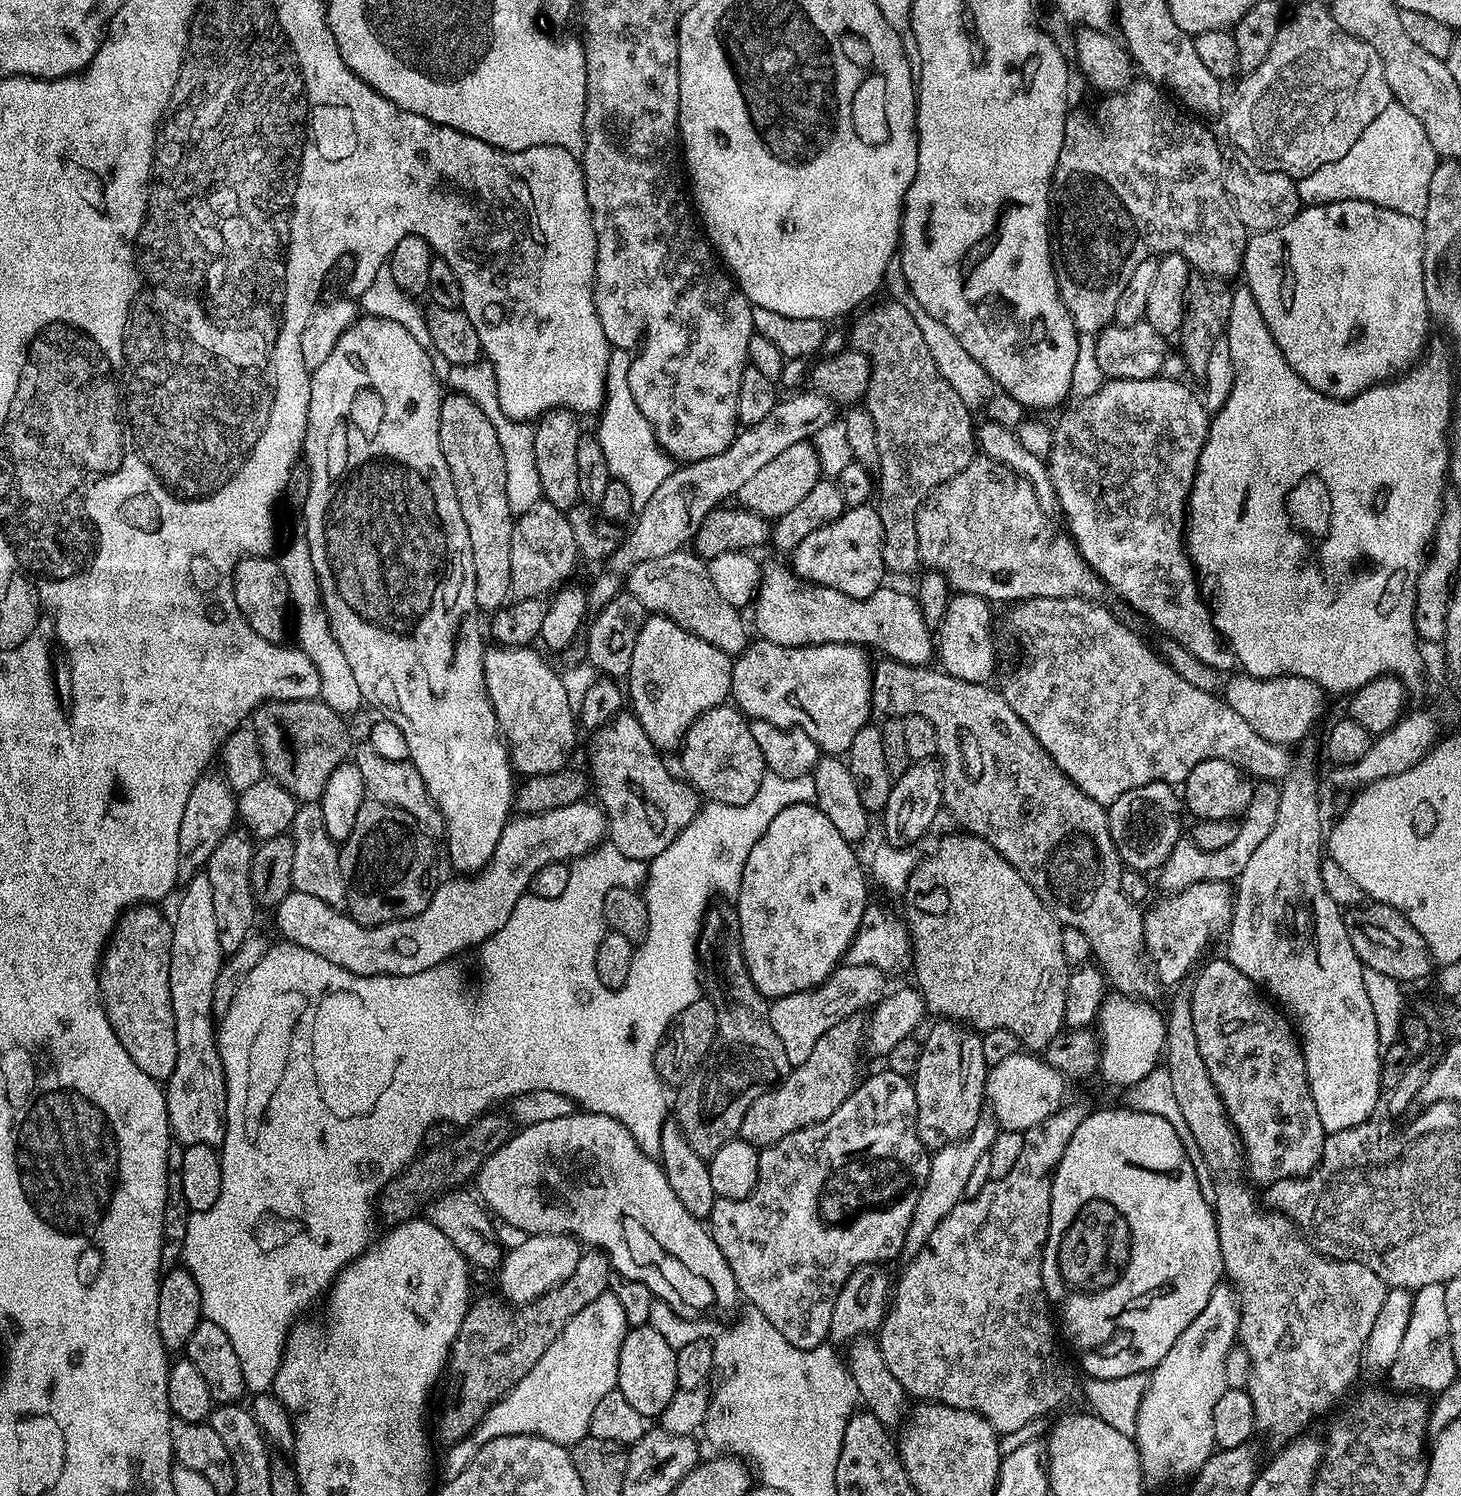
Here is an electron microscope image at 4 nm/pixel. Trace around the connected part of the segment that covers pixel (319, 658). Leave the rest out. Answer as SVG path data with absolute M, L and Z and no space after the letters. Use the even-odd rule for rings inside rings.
M315 576L312 580L312 608L306 612L306 616L304 616L304 608L300 608L294 613L294 640L296 636L295 643L310 658L310 662L314 662L314 666L318 670L320 675L319 699L323 700L326 706L330 706L330 710L348 718L351 717L351 712L362 708L364 695L362 690L356 688L354 674L346 662L346 654L342 654L342 646L338 646L338 642L330 630L330 622L324 604L318 604L318 602L322 602L322 594L320 593L320 583Z

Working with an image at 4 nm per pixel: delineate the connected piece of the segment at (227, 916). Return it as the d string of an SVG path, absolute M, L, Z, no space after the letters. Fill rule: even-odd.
M233 830L226 834L226 838L222 838L222 842L218 842L218 846L214 846L207 853L206 873L210 880L211 893L214 894L215 925L218 926L220 950L224 954L238 950L242 942L253 935L255 929L252 927L256 924L258 905L256 895L252 893L250 886L253 851L253 837L247 831Z

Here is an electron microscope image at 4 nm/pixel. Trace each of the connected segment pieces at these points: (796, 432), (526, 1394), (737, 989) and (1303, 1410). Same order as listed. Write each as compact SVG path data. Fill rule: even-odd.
M811 390L804 391L777 401L766 418L750 428L741 429L731 446L721 454L689 461L673 469L670 477L654 490L654 495L646 506L639 509L634 528L629 535L625 535L608 560L610 570L600 573L591 586L587 587L588 605L591 609L599 610L612 601L622 590L624 575L638 562L662 558L665 554L681 551L689 545L710 511L725 503L726 498L735 497L747 480L754 478L771 459L778 458L779 454L791 446L813 439L823 426L835 423L838 410L832 400Z
M603 1292L585 1309L576 1312L546 1353L498 1403L483 1415L482 1422L459 1442L445 1449L444 1480L453 1480L474 1460L478 1450L494 1438L538 1436L555 1444L571 1446L588 1435L590 1418L606 1394L615 1391L618 1354L628 1332L628 1323L617 1296Z
M716 902L704 913L697 954L706 965L707 999L716 1008L716 1040L695 1074L679 1085L680 1093L674 1096L674 1120L694 1154L710 1158L726 1142L737 1139L742 1118L746 1118L754 1098L775 1088L794 1065L786 1058L774 1026L770 1026L769 1001L746 970L735 903Z
M1180 986L1175 989L1172 996L1172 1005L1166 1010L1165 1042L1163 1059L1170 1074L1170 1086L1174 1089L1174 1098L1178 1102L1178 1110L1182 1110L1182 1118L1186 1118L1186 1126L1190 1126L1190 1134L1194 1134L1194 1142L1198 1142L1200 1151L1198 1155L1204 1159L1204 1168L1216 1175L1216 1185L1213 1186L1211 1195L1214 1197L1214 1211L1216 1213L1216 1229L1218 1230L1218 1246L1222 1250L1222 1262L1224 1263L1224 1276L1227 1283L1231 1284L1240 1305L1240 1330L1238 1333L1238 1344L1246 1350L1250 1358L1250 1374L1248 1375L1247 1391L1250 1394L1250 1402L1254 1402L1254 1418L1257 1429L1262 1433L1269 1432L1277 1436L1280 1442L1287 1442L1303 1433L1304 1428L1315 1416L1328 1412L1335 1406L1336 1400L1340 1400L1348 1392L1348 1387L1356 1380L1356 1375L1362 1369L1362 1357L1364 1354L1364 1343L1370 1338L1370 1326L1374 1326L1374 1318L1378 1318L1378 1310L1382 1310L1382 1302L1388 1293L1388 1285L1374 1274L1366 1266L1362 1266L1353 1260L1333 1260L1330 1256L1324 1256L1312 1247L1311 1243L1302 1235L1296 1223L1288 1219L1279 1210L1269 1210L1258 1203L1258 1196L1251 1192L1253 1189L1242 1179L1242 1145L1236 1134L1232 1121L1228 1118L1228 1112L1224 1109L1224 1103L1220 1101L1220 1095L1216 1092L1210 1074L1206 1070L1206 1062L1202 1062L1202 1054L1198 1050L1198 1038L1194 1038L1194 1016L1192 1014L1192 989L1188 986Z

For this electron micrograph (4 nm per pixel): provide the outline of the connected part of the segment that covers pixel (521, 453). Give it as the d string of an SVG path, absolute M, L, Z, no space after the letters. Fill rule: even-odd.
M407 296L405 300L368 300L368 306L364 312L372 308L368 314L370 316L375 316L378 312L380 312L378 318L388 319L389 316L392 316L390 322L396 322L398 326L402 326L417 342L422 342L422 346L427 348L430 354L430 366L434 366L434 374L437 378L441 382L446 381L447 387L449 384L449 389L452 392L460 392L466 398L470 398L470 402L474 402L474 406L478 406L478 410L482 410L482 414L486 414L486 418L490 418L490 426L494 426L494 430L498 434L498 442L502 446L502 458L506 458L506 502L510 502L513 517L521 516L523 512L529 512L542 498L542 482L538 478L538 462L534 462L535 427L523 420L510 419L502 410L502 406L498 406L498 388L492 364L478 359L475 363L466 366L458 366L457 364L449 366L446 357L438 354L438 349L430 342L430 330L426 330L424 318L425 309L420 304L412 308L412 305L417 302L416 300L408 304L412 298Z

